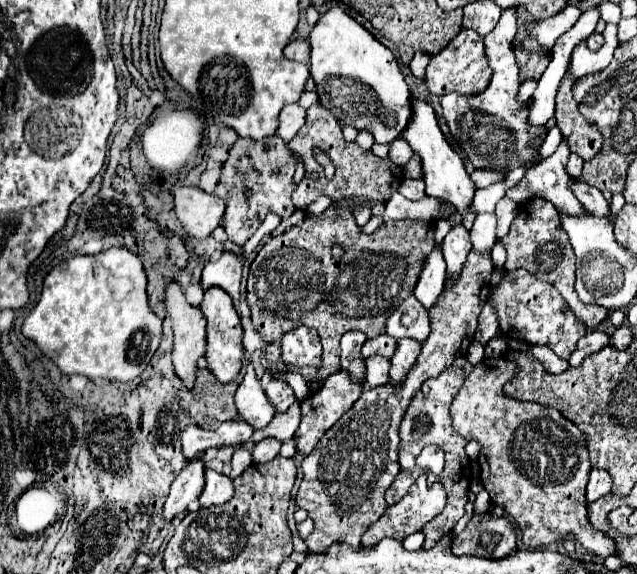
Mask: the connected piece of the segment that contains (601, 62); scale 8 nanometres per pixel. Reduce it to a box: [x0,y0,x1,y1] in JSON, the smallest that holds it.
[567,23,619,79]

